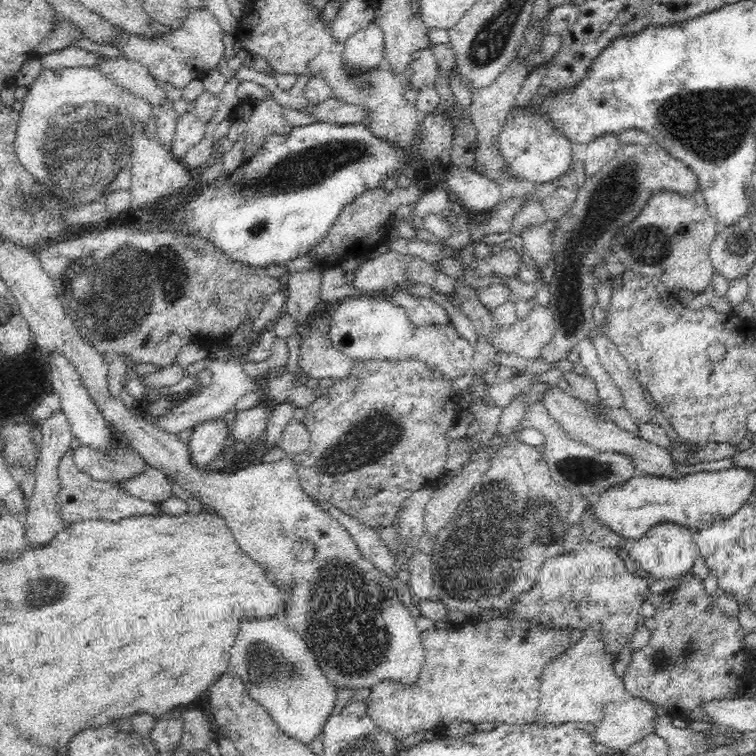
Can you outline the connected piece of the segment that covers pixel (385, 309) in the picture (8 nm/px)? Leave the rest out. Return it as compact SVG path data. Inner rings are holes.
M363 296L347 297L345 301L336 303L331 308L332 318L328 324L329 337L332 344L343 352L347 357L356 361L385 361L392 359L418 359L424 361L428 367L434 368L440 375L448 379L456 379L466 374L466 370L471 368L474 358L474 346L468 341L462 339L456 327L451 321L448 324L426 324L425 326L416 326L412 324L408 313L390 299L384 298L366 298Z

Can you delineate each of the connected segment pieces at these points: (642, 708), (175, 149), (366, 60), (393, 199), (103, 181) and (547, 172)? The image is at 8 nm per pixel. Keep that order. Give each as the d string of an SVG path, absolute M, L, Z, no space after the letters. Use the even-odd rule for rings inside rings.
M632 697L608 703L604 718L597 725L594 741L606 748L626 751L632 744L654 734L656 707L648 699Z
M192 112L178 117L174 141L170 149L174 158L182 160L189 150L198 144L207 134L206 126Z
M375 21L360 29L345 42L344 52L341 56L343 67L351 76L355 70L369 70L385 65L384 61L384 33Z
M416 184L408 188L394 188L392 192L386 192L383 186L372 188L340 211L335 223L329 228L328 234L316 245L312 253L318 257L321 269L341 265L349 258L365 257L369 252L374 251L387 238L395 218L394 212L402 204L416 204L422 198L423 192Z
M58 68L58 70L44 70L28 86L28 92L22 102L23 107L17 126L14 142L16 156L26 171L34 177L46 191L51 194L52 199L57 198L62 204L70 207L86 206L98 200L106 192L108 186L116 179L118 172L128 165L132 150L132 132L134 132L134 121L132 118L122 118L122 114L110 114L106 112L104 104L99 100L106 100L106 94L110 96L116 92L114 80L104 76L102 71L96 68ZM106 130L118 130L118 140L98 140Z
M513 107L497 140L497 149L505 159L509 176L535 184L548 184L566 176L572 166L572 142L566 139L552 120L547 120L530 109Z

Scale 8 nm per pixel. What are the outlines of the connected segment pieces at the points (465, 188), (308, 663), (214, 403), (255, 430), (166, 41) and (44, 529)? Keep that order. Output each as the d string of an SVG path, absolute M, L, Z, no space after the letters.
M451 167L446 184L450 196L459 200L474 217L491 211L505 198L505 190L496 181L472 168Z
M278 618L242 620L227 672L242 680L248 695L270 713L286 736L306 745L322 737L325 722L333 712L338 688L326 679L304 640L298 634L292 634Z
M237 349L239 360L234 359L228 361L206 362L206 368L212 371L211 383L197 395L190 395L181 398L181 401L163 415L154 419L155 425L164 432L172 434L180 434L182 430L190 430L198 426L200 423L208 422L213 418L223 417L227 412L237 404L237 401L245 394L245 392L256 390L257 386L261 386L262 381L253 381L250 376L242 370L244 360L241 355L247 349Z
M269 404L242 410L233 420L232 440L244 442L247 446L256 442L265 433L271 412L272 407Z
M202 7L191 10L184 24L171 34L158 34L152 38L145 38L123 32L120 28L114 46L118 47L125 58L142 63L156 80L162 80L174 88L181 89L188 86L192 80L202 80L208 72L218 68L218 62L224 55L223 31L216 17Z
M58 410L50 418L44 419L39 425L41 426L43 439L41 445L38 446L40 454L36 466L36 481L33 495L27 502L27 514L23 517L27 545L32 545L32 547L46 546L67 525L60 516L55 503L55 496L61 487L58 478L58 466L62 456L72 450L70 442L73 438L71 424L62 410Z

